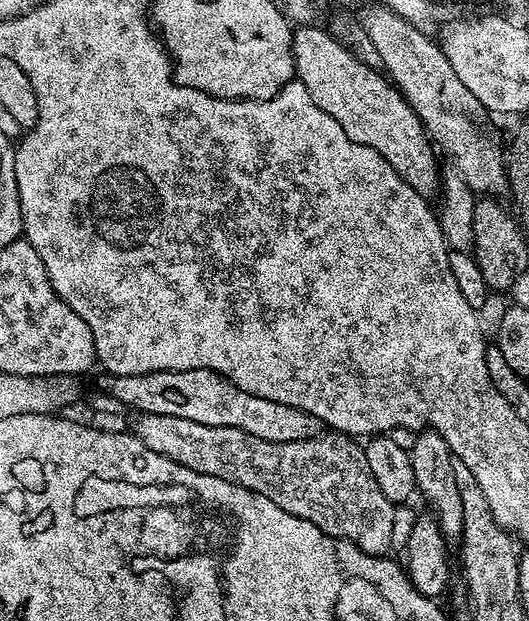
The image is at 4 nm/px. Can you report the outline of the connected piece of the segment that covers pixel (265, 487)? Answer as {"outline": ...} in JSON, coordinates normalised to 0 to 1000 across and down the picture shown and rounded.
{"outline":[[[268,667],[259,676],[255,697],[289,728],[301,728],[369,760],[414,767],[490,799],[501,799],[505,805],[512,805],[512,812],[527,812],[535,824],[550,824],[550,831],[588,837],[588,844],[595,844],[611,857],[656,870],[686,889],[715,895],[737,890],[735,886],[743,879],[739,844],[745,810],[735,808],[732,799],[724,799],[724,791],[716,787],[716,779],[709,779],[709,767],[701,767],[701,747],[694,747],[684,713],[662,700],[609,696],[597,705],[582,705],[573,712],[527,715],[490,709],[490,702],[474,702],[452,689],[369,683],[369,676],[346,676],[338,670]]]}

